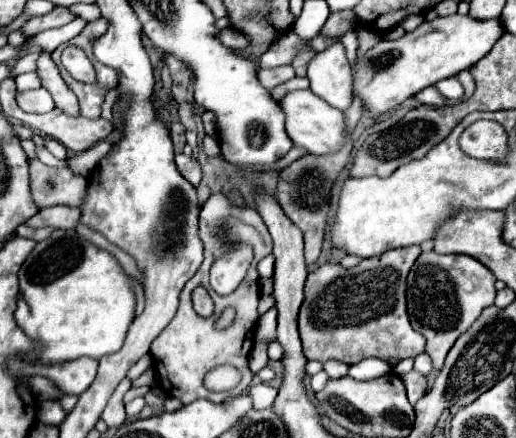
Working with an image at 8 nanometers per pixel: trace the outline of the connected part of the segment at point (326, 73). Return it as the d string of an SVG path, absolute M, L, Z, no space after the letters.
M333 44L325 52L317 54L309 64L307 78L311 80L311 90L327 104L339 110L347 110L351 106L353 78L343 44Z

